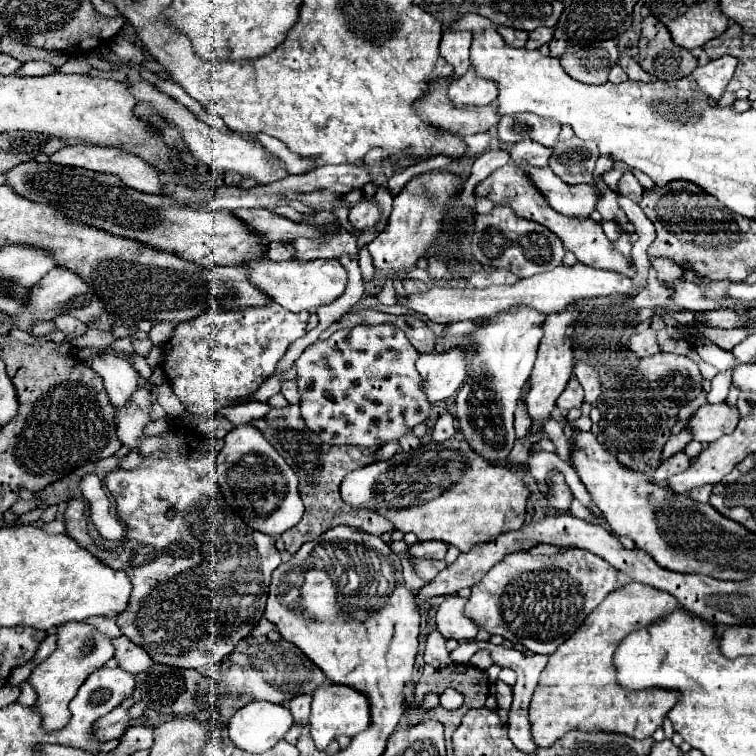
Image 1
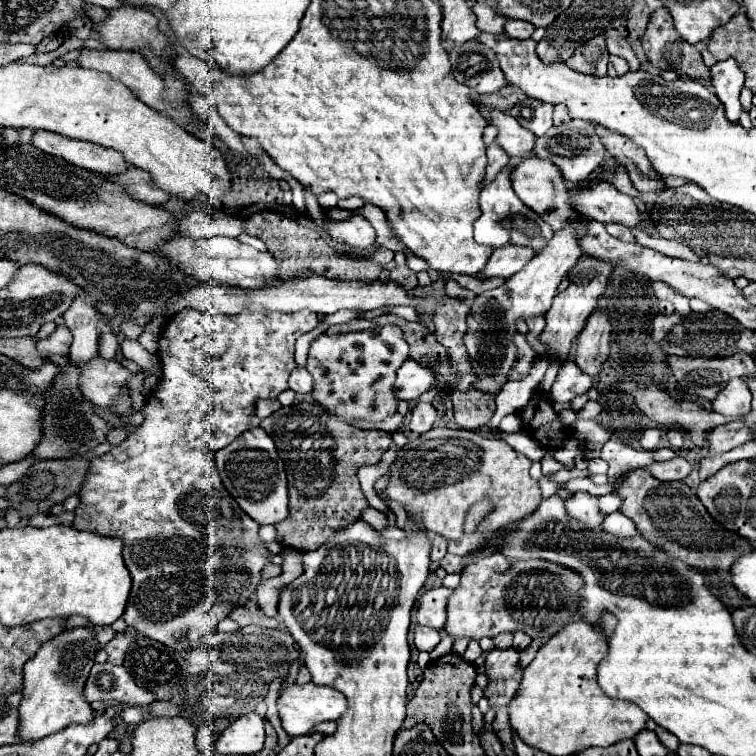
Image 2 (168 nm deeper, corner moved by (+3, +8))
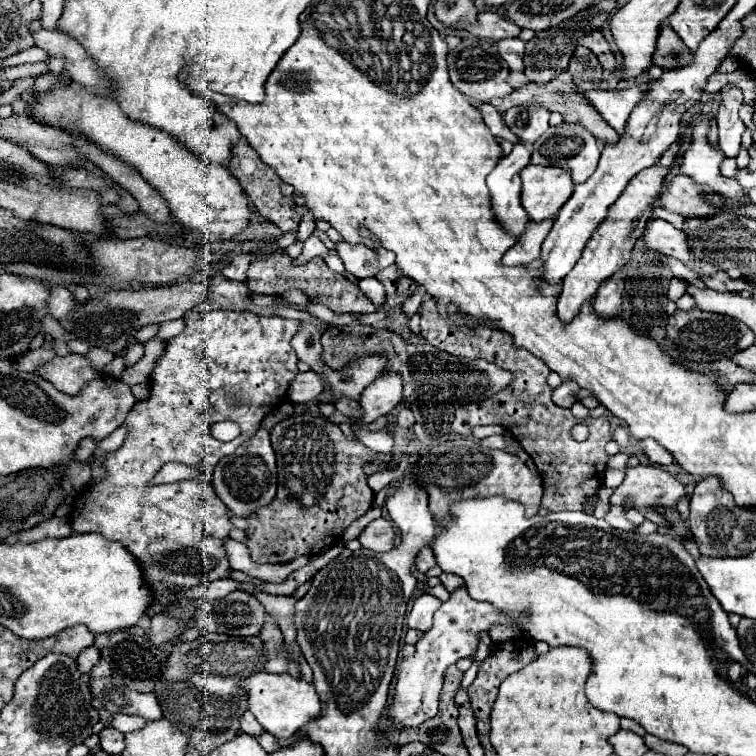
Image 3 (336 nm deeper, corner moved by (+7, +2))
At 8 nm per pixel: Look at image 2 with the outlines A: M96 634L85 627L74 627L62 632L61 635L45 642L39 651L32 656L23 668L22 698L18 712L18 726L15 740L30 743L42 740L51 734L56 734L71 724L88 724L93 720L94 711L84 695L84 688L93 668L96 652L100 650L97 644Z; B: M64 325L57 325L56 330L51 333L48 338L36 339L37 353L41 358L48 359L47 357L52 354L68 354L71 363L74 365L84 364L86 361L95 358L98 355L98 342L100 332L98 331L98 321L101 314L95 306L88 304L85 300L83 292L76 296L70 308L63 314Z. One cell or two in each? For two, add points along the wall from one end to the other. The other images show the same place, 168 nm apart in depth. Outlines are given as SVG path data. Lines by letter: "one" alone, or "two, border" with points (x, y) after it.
A: one
B: two, border (64, 324), (71, 334), (68, 353)

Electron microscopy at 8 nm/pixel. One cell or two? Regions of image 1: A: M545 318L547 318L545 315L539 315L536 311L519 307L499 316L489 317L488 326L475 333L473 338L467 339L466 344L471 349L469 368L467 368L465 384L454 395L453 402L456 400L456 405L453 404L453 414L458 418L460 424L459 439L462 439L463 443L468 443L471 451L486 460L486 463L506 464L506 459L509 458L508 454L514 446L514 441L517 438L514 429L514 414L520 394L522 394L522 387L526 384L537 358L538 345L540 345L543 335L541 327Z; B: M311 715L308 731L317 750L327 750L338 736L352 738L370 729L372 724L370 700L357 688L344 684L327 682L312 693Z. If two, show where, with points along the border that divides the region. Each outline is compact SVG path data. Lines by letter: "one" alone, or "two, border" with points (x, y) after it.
A: one
B: one

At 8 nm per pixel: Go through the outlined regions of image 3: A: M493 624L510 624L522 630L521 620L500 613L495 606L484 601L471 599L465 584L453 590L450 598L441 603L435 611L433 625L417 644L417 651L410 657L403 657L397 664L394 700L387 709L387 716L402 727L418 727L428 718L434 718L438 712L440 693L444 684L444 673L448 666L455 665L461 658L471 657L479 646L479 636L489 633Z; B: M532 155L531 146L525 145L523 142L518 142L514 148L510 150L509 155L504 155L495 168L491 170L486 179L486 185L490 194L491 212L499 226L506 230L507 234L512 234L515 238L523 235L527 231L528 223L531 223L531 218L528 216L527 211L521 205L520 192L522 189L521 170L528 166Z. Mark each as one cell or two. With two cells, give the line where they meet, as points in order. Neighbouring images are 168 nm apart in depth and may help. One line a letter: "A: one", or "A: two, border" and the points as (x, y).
A: one
B: one

